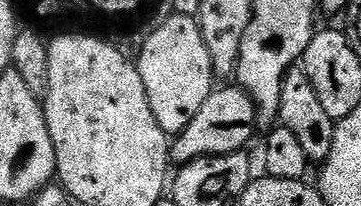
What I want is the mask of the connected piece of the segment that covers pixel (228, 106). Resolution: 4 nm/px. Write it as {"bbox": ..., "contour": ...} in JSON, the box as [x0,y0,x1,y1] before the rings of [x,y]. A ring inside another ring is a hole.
{"bbox":[170,87,258,167],"contour":[[[239,87],[233,89],[213,88],[212,94],[202,103],[198,115],[190,119],[190,127],[182,131],[171,142],[170,157],[177,166],[183,167],[200,157],[221,157],[227,153],[239,153],[247,150],[252,136],[258,130],[256,108],[250,95]]]}

